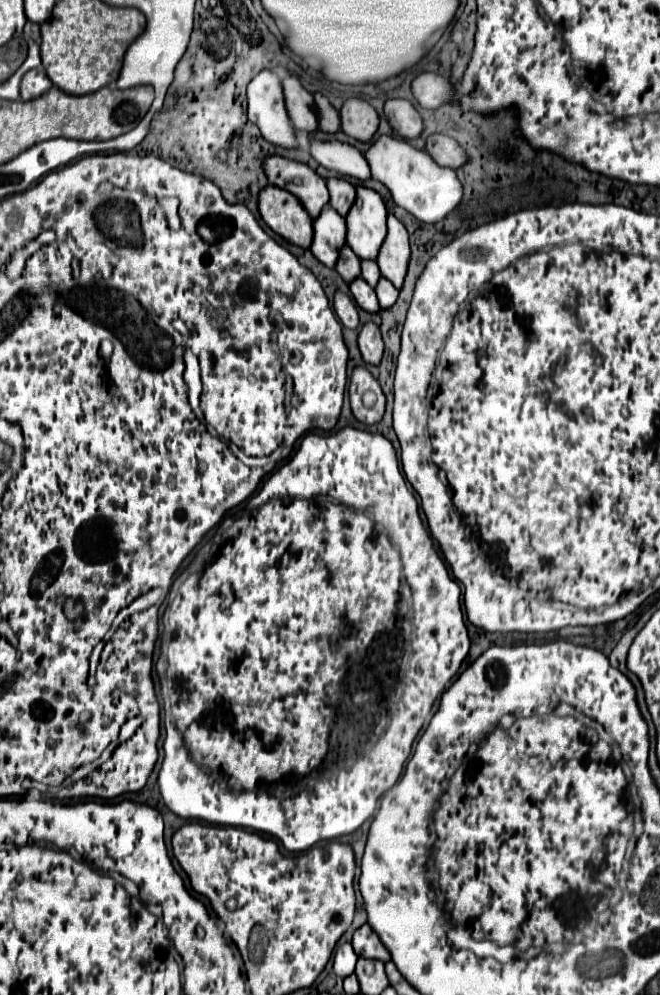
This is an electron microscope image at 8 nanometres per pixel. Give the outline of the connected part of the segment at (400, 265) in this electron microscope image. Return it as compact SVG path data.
M388 217L388 237L380 249L380 255L376 259L382 277L390 279L394 287L402 289L406 271L410 261L410 245L408 245L408 231L406 227L394 217Z

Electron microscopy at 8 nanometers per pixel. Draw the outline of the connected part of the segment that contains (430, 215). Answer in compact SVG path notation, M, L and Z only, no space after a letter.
M382 135L364 155L370 163L372 177L390 189L396 205L404 207L422 223L442 221L462 201L462 183L458 181L456 171L438 165L426 151L412 147L400 137Z

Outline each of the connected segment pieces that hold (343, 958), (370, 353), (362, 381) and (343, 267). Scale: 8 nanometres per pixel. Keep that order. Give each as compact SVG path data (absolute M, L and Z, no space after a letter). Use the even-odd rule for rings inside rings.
M342 943L334 955L334 971L338 977L348 977L354 973L358 955L354 953L350 943Z
M366 323L360 329L358 335L358 349L362 353L364 363L368 365L380 365L382 353L384 353L384 343L380 337L380 329L376 323Z
M364 367L354 369L350 387L348 387L348 397L350 397L352 415L360 423L374 425L374 423L382 421L386 397L382 393L378 381L372 377L372 373L368 369L364 369Z
M348 245L342 249L342 255L340 255L338 263L336 263L336 271L340 273L340 277L346 283L350 283L350 281L360 277L360 259L354 257L354 251Z

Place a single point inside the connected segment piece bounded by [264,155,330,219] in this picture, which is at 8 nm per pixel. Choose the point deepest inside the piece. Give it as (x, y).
(297, 178)

